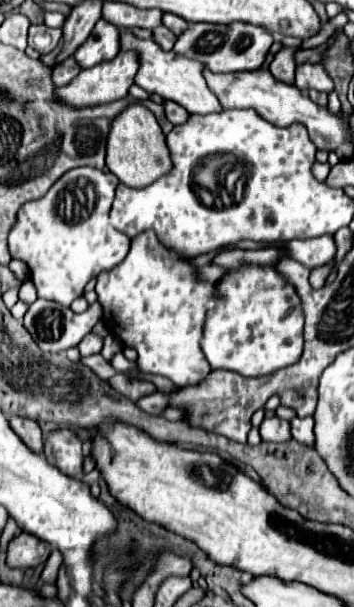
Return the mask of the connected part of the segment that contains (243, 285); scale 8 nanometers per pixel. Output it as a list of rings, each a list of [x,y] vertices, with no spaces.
[[[251,265],[227,269],[215,283],[215,297],[205,315],[201,349],[211,365],[211,369],[235,371],[243,377],[263,377],[271,375],[283,367],[295,365],[303,353],[303,309],[301,297],[295,287],[283,277],[275,265]]]

